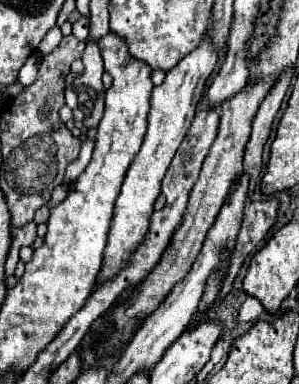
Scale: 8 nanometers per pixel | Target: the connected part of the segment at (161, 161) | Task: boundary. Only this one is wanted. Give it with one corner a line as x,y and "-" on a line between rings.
207,32
205,38
201,40
201,44
193,52
189,52
173,70
167,72
163,84
153,88
151,110
149,110
149,118
147,118
149,128
147,128
139,154
135,156
133,164
129,166
129,170
125,174
121,194
115,202
115,216
111,222
109,242
105,246
103,266
101,266
97,284
115,276
125,266
129,254
141,244
141,240
149,228
149,216
153,212
153,202
161,194
161,180
191,126
191,120
197,110
197,102
205,90
205,82
207,82
209,74
215,70
219,54
221,54
221,50
211,40
211,34

